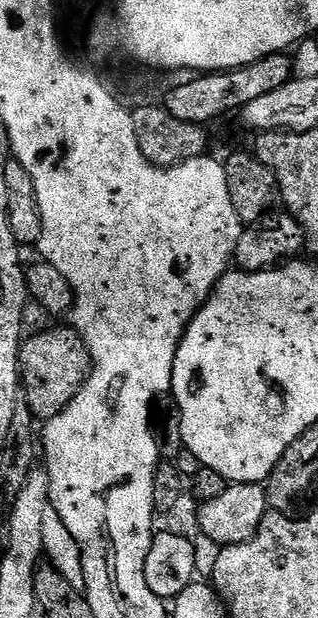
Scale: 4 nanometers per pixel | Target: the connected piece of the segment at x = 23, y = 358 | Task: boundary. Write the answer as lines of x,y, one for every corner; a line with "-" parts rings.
41,330
24,339
17,357
21,372
20,389
23,391
24,405
29,407
34,419
48,420
59,416
79,392
85,379
89,377
91,363
89,353
76,330

